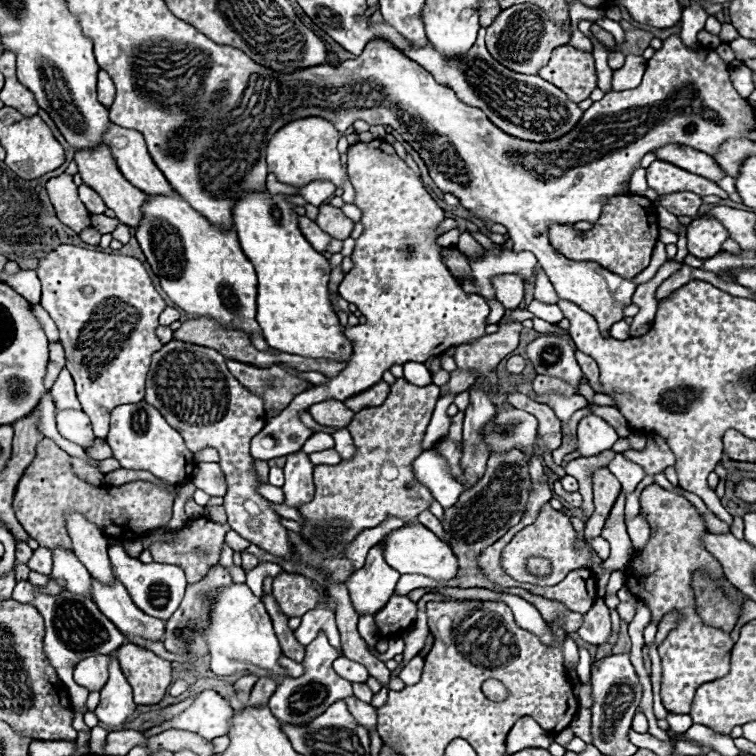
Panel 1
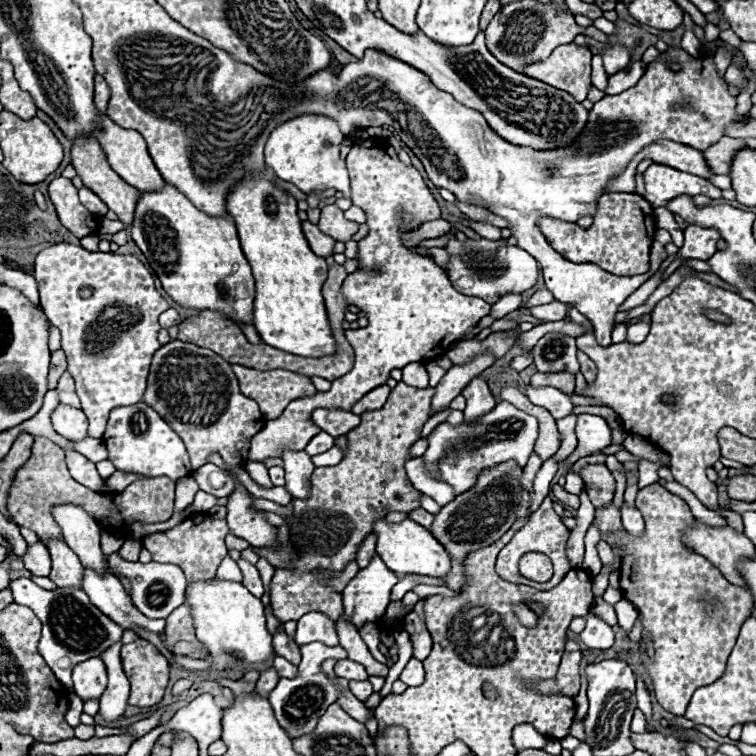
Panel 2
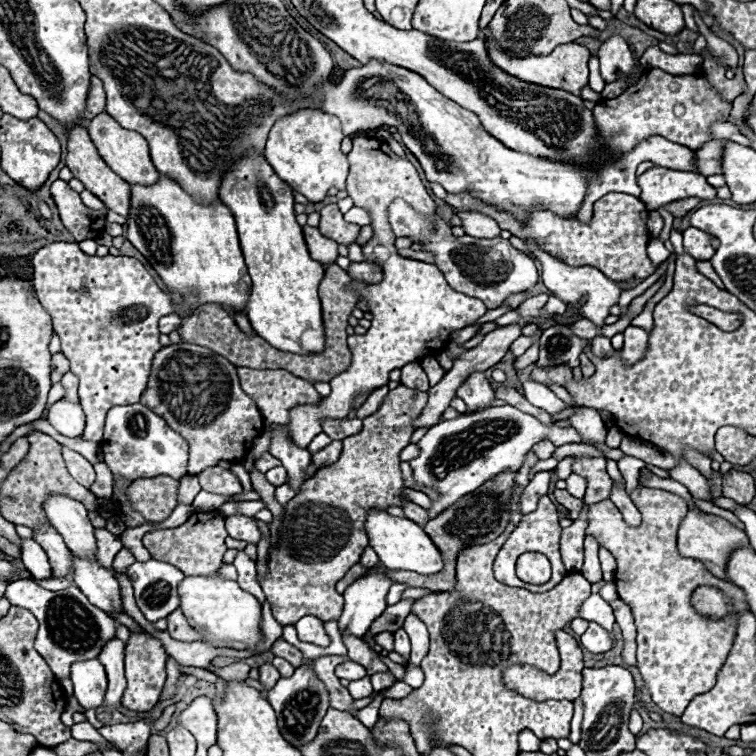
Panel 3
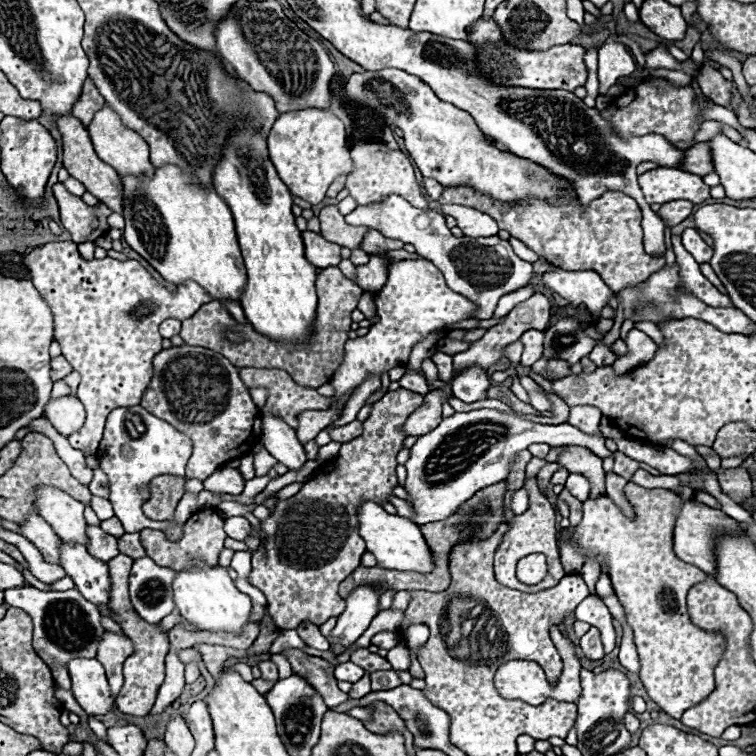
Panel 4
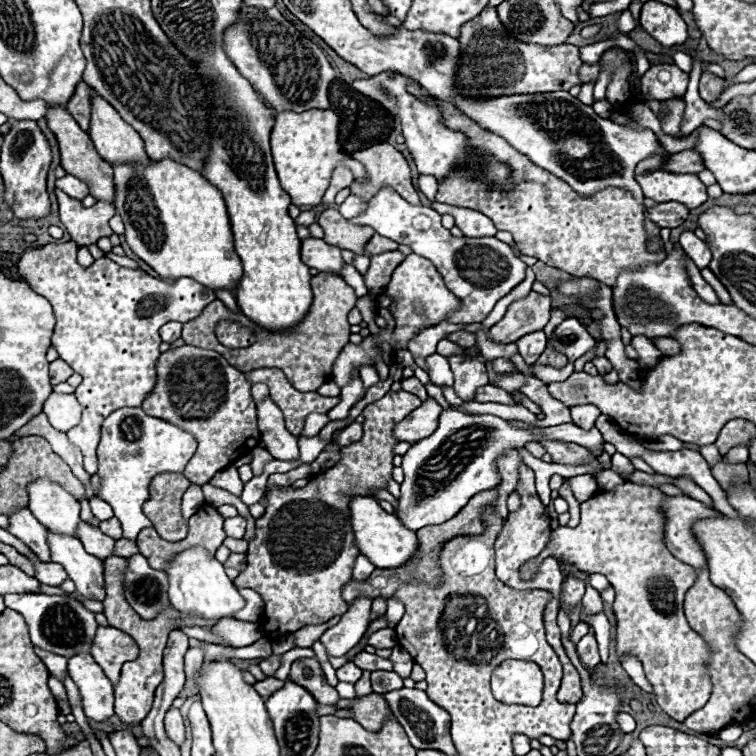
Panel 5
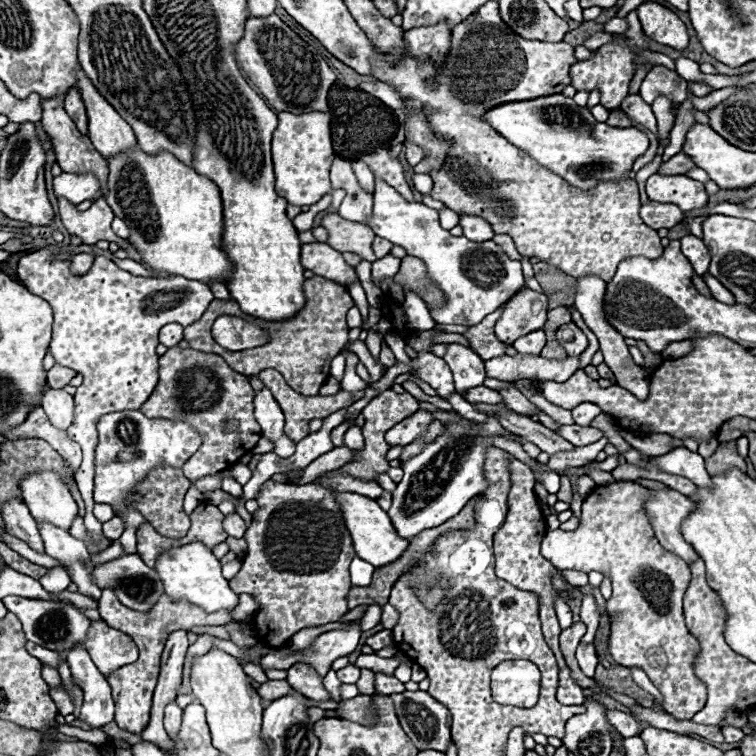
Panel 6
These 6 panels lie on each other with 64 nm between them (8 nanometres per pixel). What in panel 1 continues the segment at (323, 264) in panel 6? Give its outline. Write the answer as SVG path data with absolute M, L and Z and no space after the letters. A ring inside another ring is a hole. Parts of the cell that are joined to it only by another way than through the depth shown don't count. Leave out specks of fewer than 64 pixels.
M300 216L298 220L300 220L300 230L302 230L302 234L308 238L308 242L312 244L312 248L314 248L316 252L326 252L328 246L330 246L330 242L332 242L332 238L330 238L326 232L322 232L322 230L316 226L316 222L308 220L306 216Z

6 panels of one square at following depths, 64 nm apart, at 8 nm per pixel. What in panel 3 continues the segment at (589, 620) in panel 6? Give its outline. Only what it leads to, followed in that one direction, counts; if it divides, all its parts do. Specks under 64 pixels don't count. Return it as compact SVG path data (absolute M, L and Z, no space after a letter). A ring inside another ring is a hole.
M586 536L584 546L586 546L586 558L584 558L584 566L580 568L580 572L590 584L596 584L602 580L602 570L600 570L600 560L598 560L598 544L592 536Z

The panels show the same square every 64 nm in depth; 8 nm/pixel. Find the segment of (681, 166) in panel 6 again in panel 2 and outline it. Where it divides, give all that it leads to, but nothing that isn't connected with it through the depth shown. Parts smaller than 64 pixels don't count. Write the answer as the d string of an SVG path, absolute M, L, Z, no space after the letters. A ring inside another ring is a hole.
M722 136L716 144L712 144L712 148L706 148L702 154L704 154L704 158L710 164L710 172L714 172L714 174L728 174L732 156L738 150L742 150L742 148L746 148L746 146L740 140Z

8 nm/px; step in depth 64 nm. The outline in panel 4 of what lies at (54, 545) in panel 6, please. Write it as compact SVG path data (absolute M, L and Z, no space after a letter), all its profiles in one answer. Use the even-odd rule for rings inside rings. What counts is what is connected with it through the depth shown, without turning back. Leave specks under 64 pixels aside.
M60 544L60 566L74 580L78 592L92 604L106 604L110 598L108 566L90 556L82 544Z

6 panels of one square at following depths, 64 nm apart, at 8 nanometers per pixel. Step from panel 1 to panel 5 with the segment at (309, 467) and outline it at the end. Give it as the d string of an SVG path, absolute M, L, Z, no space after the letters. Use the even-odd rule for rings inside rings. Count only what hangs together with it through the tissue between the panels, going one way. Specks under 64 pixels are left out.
M264 398L256 404L256 408L262 442L268 446L268 452L278 460L296 460L298 440L286 430L280 408L272 402L272 398Z

